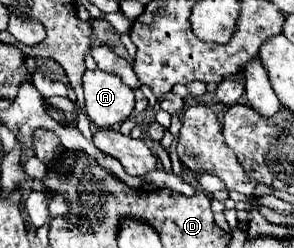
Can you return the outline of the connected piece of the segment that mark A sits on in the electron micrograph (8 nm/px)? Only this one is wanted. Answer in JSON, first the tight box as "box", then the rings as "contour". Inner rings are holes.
{"box":[83,69,133,127],"contour":[[[87,69],[83,77],[83,91],[87,115],[97,127],[123,123],[133,113],[133,91],[113,73]]]}

